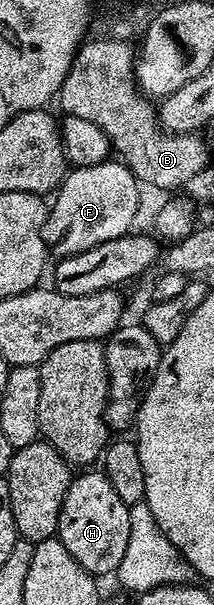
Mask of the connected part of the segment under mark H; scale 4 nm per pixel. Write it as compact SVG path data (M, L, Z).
M97 469L86 470L89 471L86 475L78 474L70 483L67 497L63 497L56 538L90 575L112 576L119 561L123 561L123 553L127 553L127 537L131 537L130 507L115 493L108 477L100 470L93 470Z

